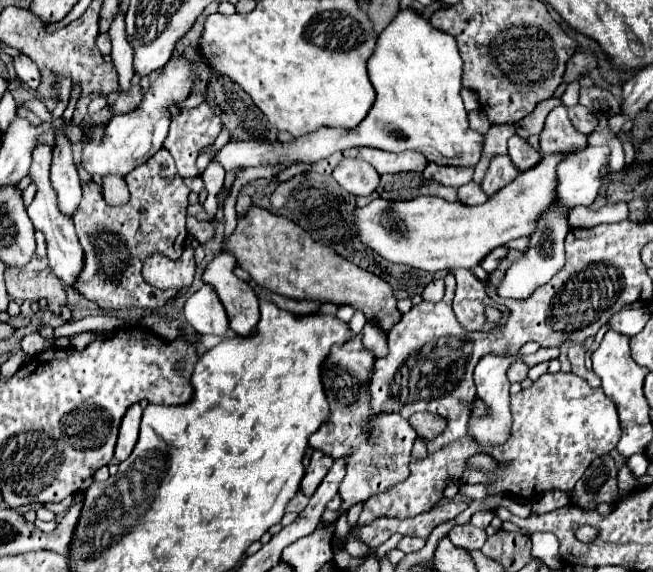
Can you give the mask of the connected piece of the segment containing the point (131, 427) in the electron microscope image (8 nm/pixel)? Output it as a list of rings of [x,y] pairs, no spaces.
[[[135,403],[123,415],[123,421],[119,425],[119,439],[117,439],[117,445],[115,445],[115,457],[117,457],[117,461],[125,461],[131,455],[131,451],[133,451],[133,447],[137,443],[141,411],[143,411],[141,405]]]

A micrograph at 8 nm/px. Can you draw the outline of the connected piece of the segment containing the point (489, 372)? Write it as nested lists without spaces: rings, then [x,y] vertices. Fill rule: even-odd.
[[[487,355],[483,361],[477,363],[475,367],[475,385],[477,385],[477,397],[485,403],[485,413],[483,415],[473,415],[469,417],[467,423],[467,433],[479,443],[481,449],[489,449],[495,445],[507,443],[509,431],[511,431],[511,411],[509,411],[509,381],[507,381],[507,369],[515,361],[515,357],[497,357],[497,355]]]

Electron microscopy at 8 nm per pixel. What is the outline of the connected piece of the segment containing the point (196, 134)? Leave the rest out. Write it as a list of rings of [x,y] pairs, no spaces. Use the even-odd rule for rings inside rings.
[[[201,103],[195,109],[181,109],[181,115],[171,121],[163,145],[173,155],[181,177],[199,175],[195,169],[199,149],[211,145],[219,133],[221,119],[211,111],[207,103]]]

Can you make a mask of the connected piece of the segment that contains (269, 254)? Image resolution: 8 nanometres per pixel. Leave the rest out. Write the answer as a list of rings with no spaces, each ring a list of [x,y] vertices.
[[[251,205],[245,215],[237,217],[237,227],[231,237],[223,239],[221,249],[237,259],[237,265],[245,269],[253,281],[277,295],[289,299],[315,299],[331,303],[353,303],[357,309],[367,313],[367,319],[379,321],[379,327],[387,333],[397,321],[399,311],[395,305],[393,289],[387,281],[377,275],[359,269],[347,259],[339,257],[333,249],[313,241],[293,221],[273,215],[263,207]]]

